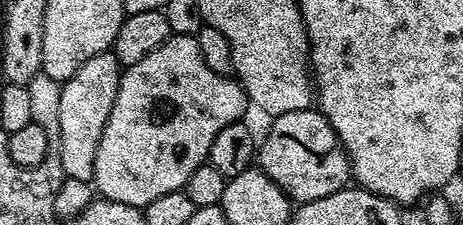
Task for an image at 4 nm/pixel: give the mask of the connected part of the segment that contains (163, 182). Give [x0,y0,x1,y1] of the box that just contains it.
[95,36,246,208]

